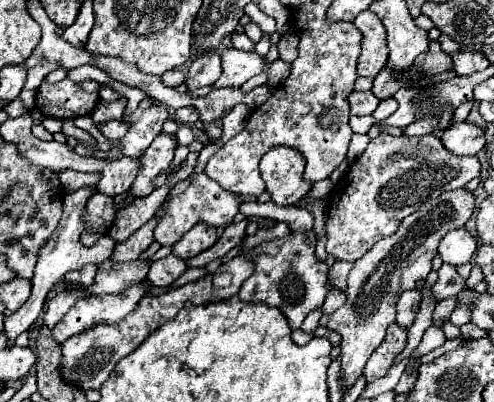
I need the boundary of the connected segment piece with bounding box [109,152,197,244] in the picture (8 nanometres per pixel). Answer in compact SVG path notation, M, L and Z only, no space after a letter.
M189 152L189 156L185 158L187 166L185 166L181 172L171 174L171 176L167 178L167 184L165 184L163 188L153 190L153 194L149 194L147 198L137 198L137 200L133 200L129 206L125 206L125 208L121 208L121 210L117 212L117 218L115 218L115 222L113 222L111 230L109 230L109 236L115 240L115 244L125 242L133 232L137 232L145 222L149 222L149 220L153 218L155 210L157 210L157 208L163 204L163 200L167 198L171 186L173 186L175 182L179 182L179 178L183 180L183 178L191 172L191 168L195 166L195 160L197 160L197 152Z

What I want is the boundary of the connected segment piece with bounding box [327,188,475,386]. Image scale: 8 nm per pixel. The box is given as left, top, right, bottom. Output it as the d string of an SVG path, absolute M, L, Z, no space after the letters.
M459 188L459 190L451 190L441 194L439 198L435 198L431 202L431 206L421 206L417 212L409 214L407 218L401 220L401 226L395 234L379 240L351 270L349 274L349 286L347 286L347 302L343 306L339 306L329 320L329 328L337 330L341 336L341 376L345 378L345 386L353 386L353 382L363 374L365 362L371 356L371 352L385 340L387 328L395 322L395 302L397 298L405 292L405 290L415 290L417 282L425 280L427 274L431 272L431 260L437 254L437 246L441 242L441 238L449 232L449 230L459 230L465 226L465 222L471 218L475 210L475 196L473 192L469 192L467 188Z

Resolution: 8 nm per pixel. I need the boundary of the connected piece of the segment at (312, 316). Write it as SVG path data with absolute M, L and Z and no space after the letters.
M321 308L311 312L304 320L301 329L308 334L312 334L319 326L319 321L322 315L323 314Z

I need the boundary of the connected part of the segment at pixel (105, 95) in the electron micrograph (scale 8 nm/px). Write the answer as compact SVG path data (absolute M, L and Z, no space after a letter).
M101 84L101 88L99 88L99 98L101 98L101 102L109 104L109 102L115 102L115 100L119 100L119 98L123 98L123 96L121 96L121 92L113 90L109 84Z

